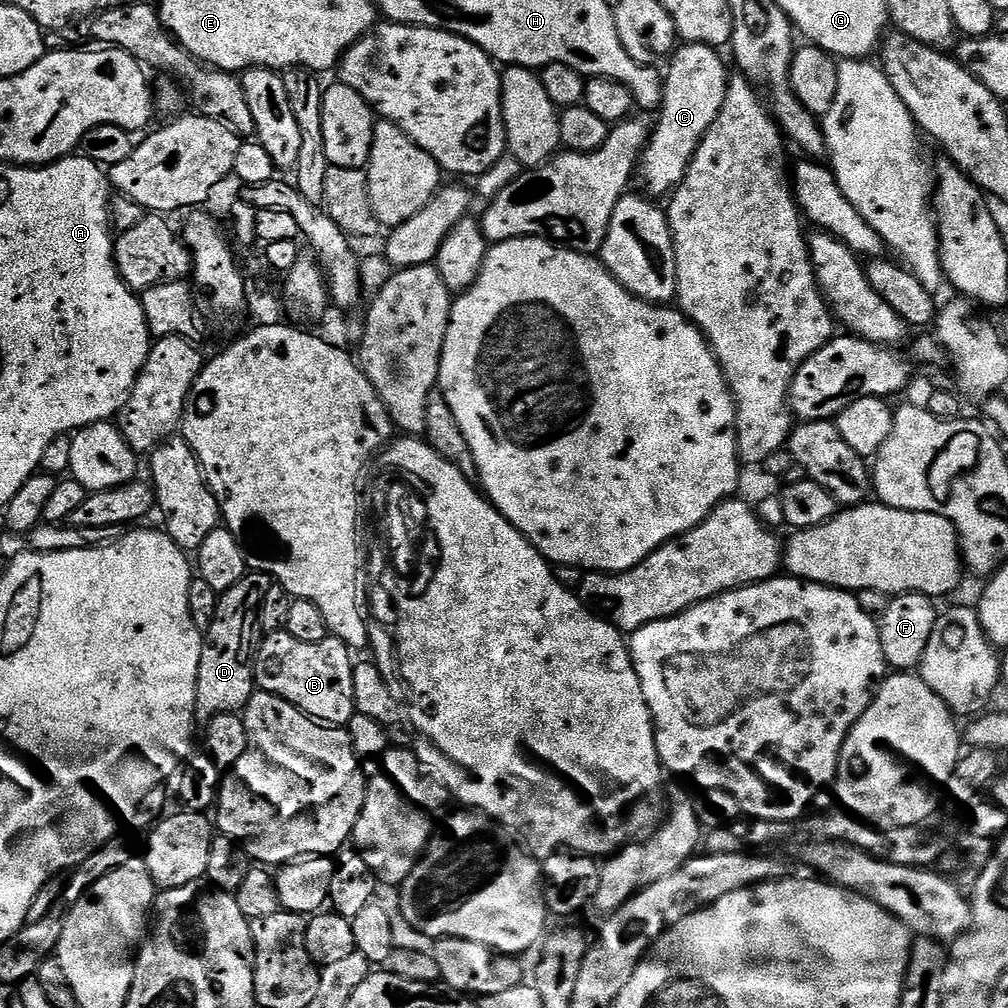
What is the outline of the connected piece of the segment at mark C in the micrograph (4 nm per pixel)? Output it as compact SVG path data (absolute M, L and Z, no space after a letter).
M684 42L667 61L668 72L666 68L663 73L664 98L658 109L660 121L651 129L648 147L642 153L642 172L644 168L647 191L653 197L660 198L663 192L671 193L680 185L706 130L710 130L718 110L722 110L730 71L716 52L719 51L711 44Z

